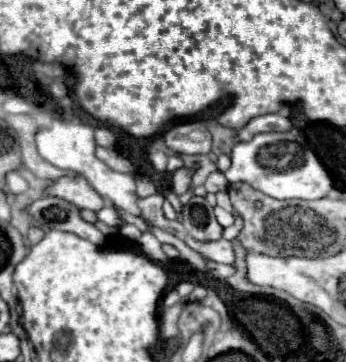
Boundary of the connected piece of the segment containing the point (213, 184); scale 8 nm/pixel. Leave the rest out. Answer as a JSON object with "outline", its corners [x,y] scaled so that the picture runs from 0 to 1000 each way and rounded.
{"outline":[[[642,475],[613,481],[613,486],[590,503],[595,530],[613,530],[613,536],[624,536],[624,530],[636,530],[636,525],[653,525],[653,514],[659,514],[659,497],[647,492],[647,481],[642,481]]]}

